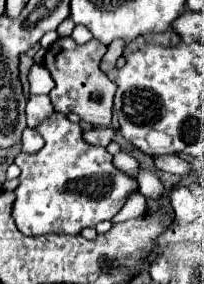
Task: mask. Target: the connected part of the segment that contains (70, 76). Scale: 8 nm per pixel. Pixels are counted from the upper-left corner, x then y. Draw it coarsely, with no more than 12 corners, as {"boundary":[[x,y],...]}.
{"boundary":[[59,37],[43,65],[55,111],[111,123],[117,85],[99,67],[107,47]]}

